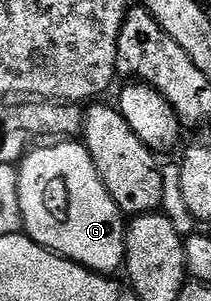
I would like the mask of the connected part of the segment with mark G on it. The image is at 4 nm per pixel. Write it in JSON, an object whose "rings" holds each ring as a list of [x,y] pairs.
{"rings":[[[55,142],[52,148],[39,148],[22,157],[18,165],[19,205],[23,215],[26,235],[36,240],[42,248],[56,252],[59,256],[89,268],[100,274],[115,274],[124,267],[127,258],[125,239],[125,216],[120,212],[115,200],[107,193],[107,188],[91,161],[86,147],[79,142]]]}

